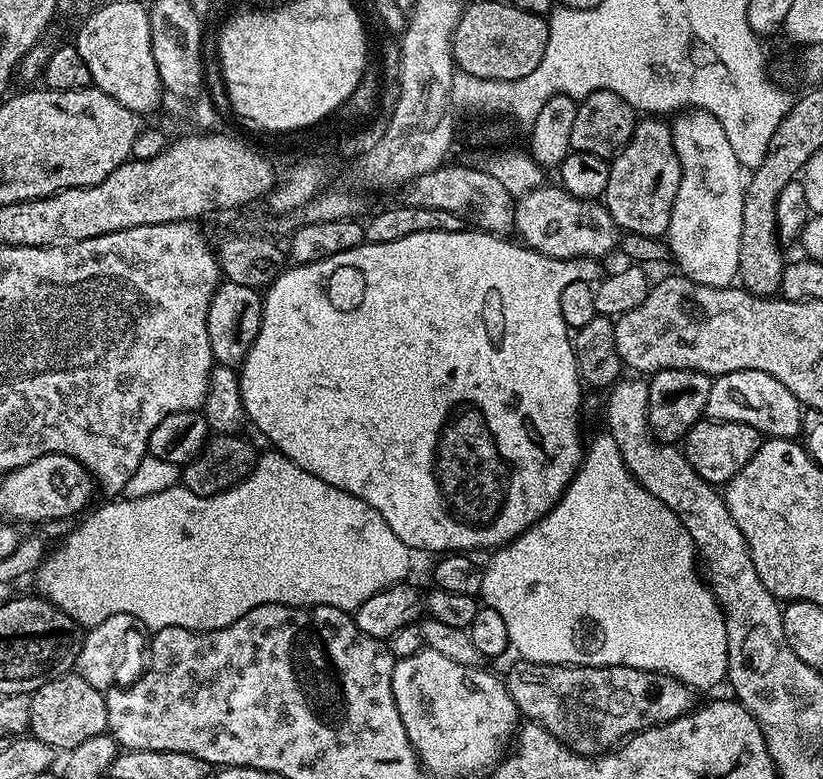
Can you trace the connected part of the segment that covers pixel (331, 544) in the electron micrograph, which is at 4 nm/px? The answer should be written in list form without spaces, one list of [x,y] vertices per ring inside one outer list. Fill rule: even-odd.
[[[268,450],[265,456],[263,453],[257,459],[252,472],[241,484],[236,484],[230,490],[213,496],[199,496],[183,486],[171,488],[175,483],[179,483],[181,476],[182,470],[179,465],[166,462],[165,459],[144,456],[133,477],[126,482],[122,493],[124,498],[112,498],[107,501],[109,504],[104,504],[101,508],[93,507],[92,517],[89,520],[81,519],[79,521],[81,524],[73,532],[71,529],[59,541],[60,548],[54,549],[53,552],[51,549],[45,555],[43,562],[34,573],[34,581],[36,580],[37,586],[40,587],[37,588],[39,595],[49,600],[54,606],[61,608],[66,615],[78,621],[81,628],[85,630],[97,628],[102,622],[106,622],[106,618],[114,614],[130,614],[138,617],[141,624],[148,630],[178,626],[195,632],[209,632],[238,622],[242,614],[254,610],[254,606],[263,604],[291,604],[293,606],[325,604],[351,613],[358,606],[362,606],[366,598],[378,594],[383,588],[391,588],[392,585],[401,583],[407,577],[404,575],[412,568],[413,549],[408,548],[406,542],[402,542],[402,538],[398,538],[398,534],[390,530],[390,526],[386,526],[386,518],[382,518],[382,514],[374,510],[374,506],[366,506],[362,498],[354,498],[354,494],[343,492],[340,488],[322,482],[314,474],[302,470],[302,466],[298,466],[290,458],[283,456],[281,452]]]

